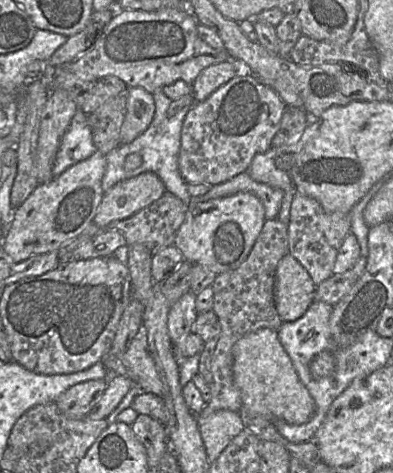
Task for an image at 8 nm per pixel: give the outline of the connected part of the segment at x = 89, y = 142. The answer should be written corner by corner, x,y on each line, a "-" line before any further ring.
79,108
61,139
52,169
53,176
58,177
69,167
88,159
96,151
88,115

